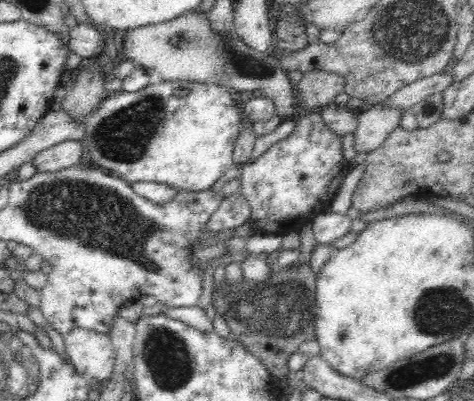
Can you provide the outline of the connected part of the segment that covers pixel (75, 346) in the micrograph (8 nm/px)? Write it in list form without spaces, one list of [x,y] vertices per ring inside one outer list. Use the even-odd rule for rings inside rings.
[[[74,327],[63,336],[72,366],[81,375],[101,385],[113,374],[114,348],[106,335],[95,330]]]

